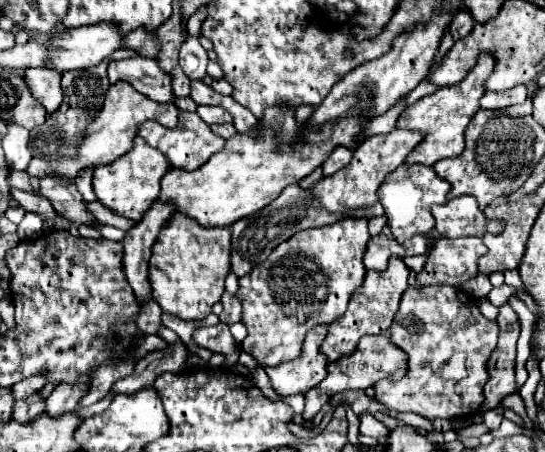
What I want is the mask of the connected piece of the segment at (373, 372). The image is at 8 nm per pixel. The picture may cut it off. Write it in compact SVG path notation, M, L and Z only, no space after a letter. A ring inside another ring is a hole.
M365 335L359 341L359 347L355 349L355 353L341 357L333 363L329 363L327 367L327 377L323 379L323 383L311 387L311 391L305 393L305 421L313 421L313 417L321 411L321 407L335 395L341 391L357 391L357 389L367 389L373 387L377 381L381 379L389 379L389 381L399 381L405 371L407 371L407 355L403 351L399 351L399 347L395 347L387 335Z

